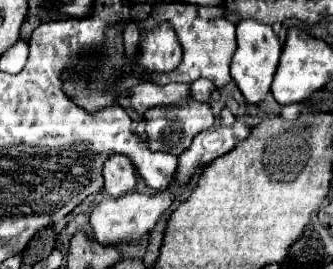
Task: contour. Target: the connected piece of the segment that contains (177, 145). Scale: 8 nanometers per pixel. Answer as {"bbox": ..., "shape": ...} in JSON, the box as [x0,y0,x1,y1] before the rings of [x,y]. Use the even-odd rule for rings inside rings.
{"bbox":[145,98,215,156],"shape":[[[192,98],[185,105],[156,106],[145,112],[145,132],[147,132],[147,146],[151,152],[169,152],[179,156],[191,146],[191,140],[215,122],[212,110],[208,103],[197,102]]]}

